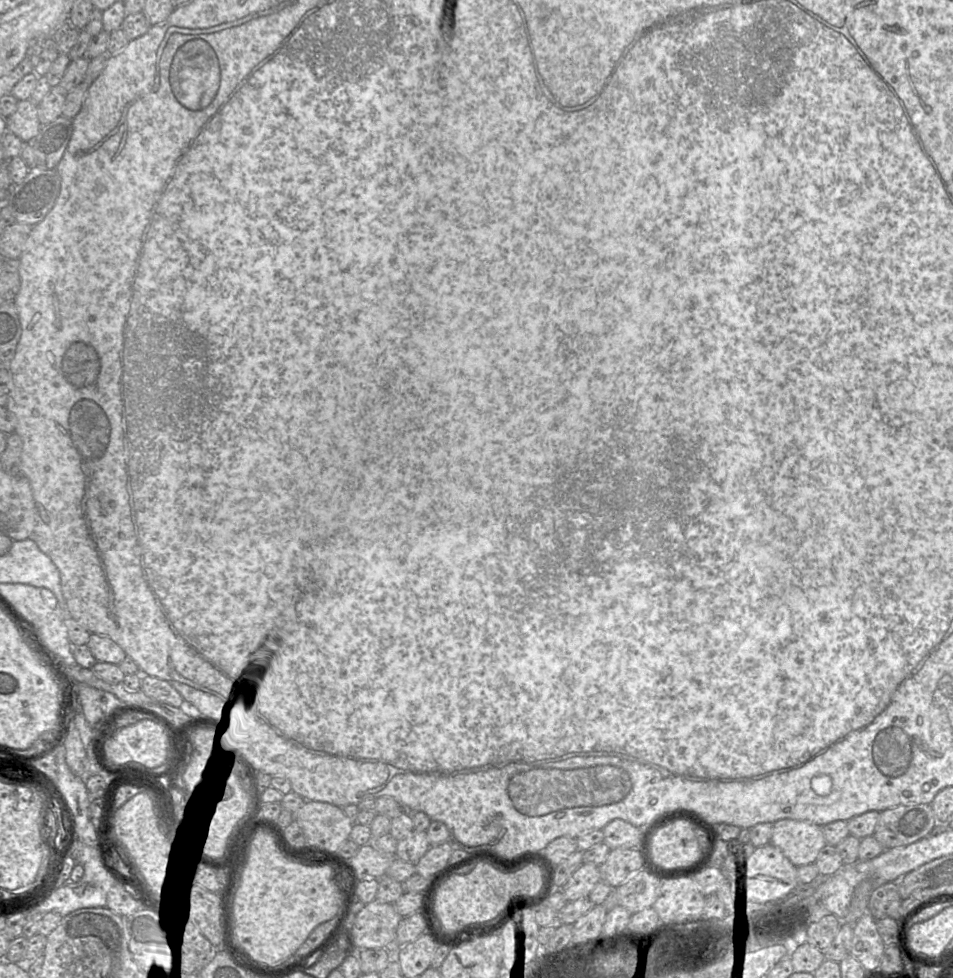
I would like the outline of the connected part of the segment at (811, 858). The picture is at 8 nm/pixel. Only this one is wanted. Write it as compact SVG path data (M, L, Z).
M781 819L773 823L771 843L796 867L814 863L826 845L822 826L794 819Z

